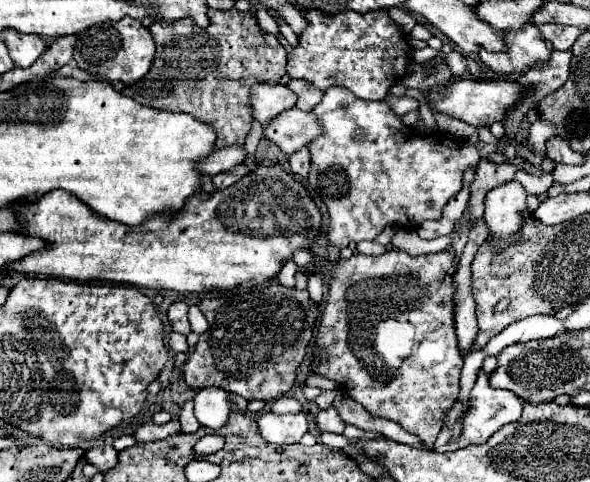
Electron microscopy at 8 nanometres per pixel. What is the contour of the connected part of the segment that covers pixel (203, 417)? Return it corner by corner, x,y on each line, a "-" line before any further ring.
207,387
195,395
195,417
203,427
221,429
231,413
229,393
219,387

